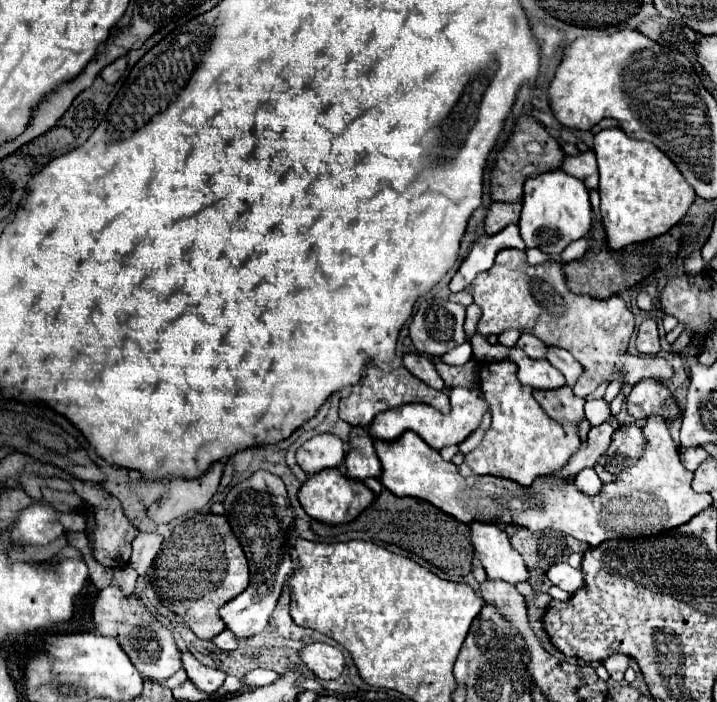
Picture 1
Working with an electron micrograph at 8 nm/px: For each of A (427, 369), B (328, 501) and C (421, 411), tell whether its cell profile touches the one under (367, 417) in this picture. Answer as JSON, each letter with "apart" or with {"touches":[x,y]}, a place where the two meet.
{"A":{"touches":[421,379]},"B":"apart","C":{"touches":[417,402]}}

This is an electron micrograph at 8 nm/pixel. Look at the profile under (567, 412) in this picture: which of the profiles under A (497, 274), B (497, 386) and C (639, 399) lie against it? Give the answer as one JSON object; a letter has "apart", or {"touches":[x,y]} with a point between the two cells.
{"A":{"touches":[576,394]},"B":{"touches":[548,414]},"C":"apart"}

